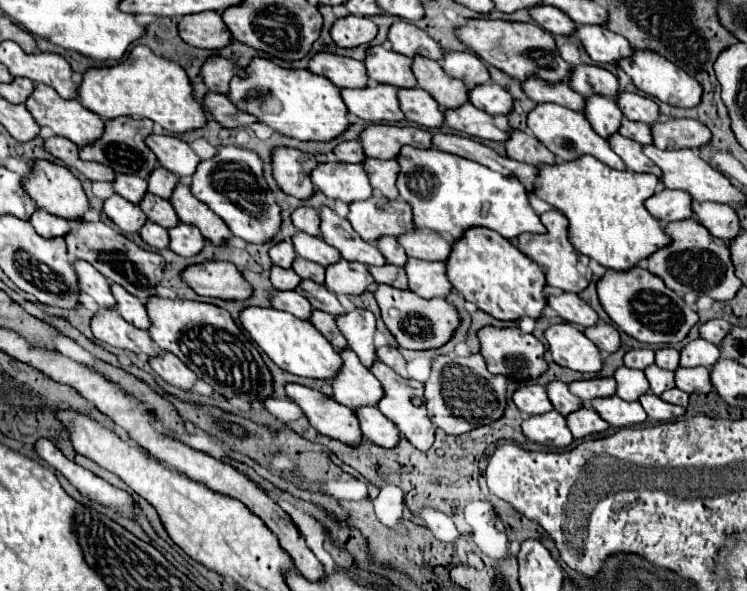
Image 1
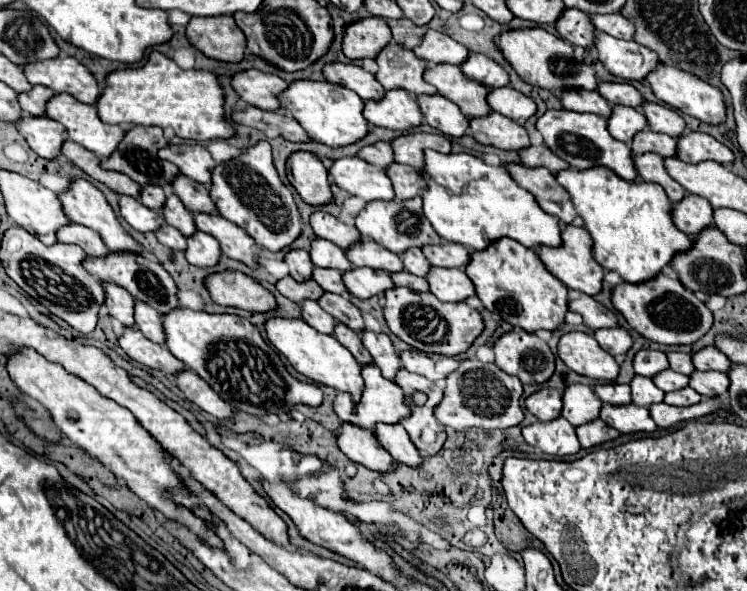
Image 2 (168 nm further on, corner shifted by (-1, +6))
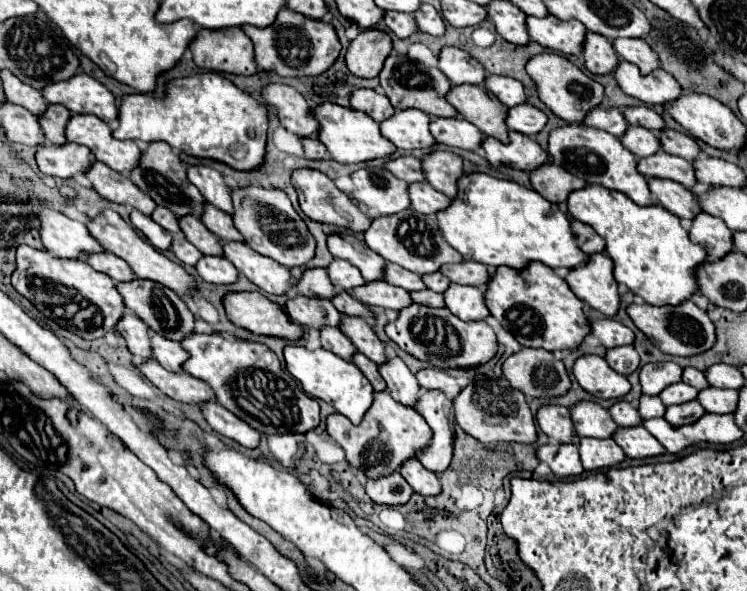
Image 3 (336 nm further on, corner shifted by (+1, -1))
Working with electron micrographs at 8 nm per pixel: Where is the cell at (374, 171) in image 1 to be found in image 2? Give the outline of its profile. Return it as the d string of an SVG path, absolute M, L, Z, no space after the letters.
M392 163L388 167L388 177L392 179L396 199L402 199L402 201L412 199L420 195L422 189L426 189L426 181L422 181L422 173L410 165Z

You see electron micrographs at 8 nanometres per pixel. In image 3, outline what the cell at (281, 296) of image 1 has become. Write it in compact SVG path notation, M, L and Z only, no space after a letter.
M332 326L320 328L320 342L322 342L322 348L334 352L344 360L350 360L352 354L356 352L356 346L350 342L350 338Z

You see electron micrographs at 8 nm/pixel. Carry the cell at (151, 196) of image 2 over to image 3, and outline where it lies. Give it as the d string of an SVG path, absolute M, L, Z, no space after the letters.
M156 206L156 210L152 212L152 220L158 222L162 228L166 228L170 232L180 232L176 216L168 208L164 208L164 206Z

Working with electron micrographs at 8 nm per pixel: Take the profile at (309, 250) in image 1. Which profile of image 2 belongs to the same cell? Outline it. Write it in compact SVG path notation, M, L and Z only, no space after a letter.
M316 239L310 247L310 257L312 263L316 267L324 267L324 269L338 269L342 273L354 269L354 265L348 261L348 257L344 255L342 249L338 249L338 245L326 241L326 239Z

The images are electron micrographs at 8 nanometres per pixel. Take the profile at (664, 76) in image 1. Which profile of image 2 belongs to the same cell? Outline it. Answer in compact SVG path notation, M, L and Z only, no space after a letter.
M660 63L656 67L656 71L652 71L648 75L648 83L652 85L652 91L654 95L664 101L666 105L674 107L674 109L680 109L682 113L686 115L692 115L696 117L698 121L702 123L710 123L710 125L720 125L726 121L726 103L724 103L724 95L718 87L678 69L678 67L668 67L664 63Z

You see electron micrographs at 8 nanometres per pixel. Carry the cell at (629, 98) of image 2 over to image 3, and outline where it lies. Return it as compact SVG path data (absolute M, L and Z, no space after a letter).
M628 106L628 108L624 108L622 114L628 120L628 124L632 124L632 126L644 126L648 130L662 130L664 128L662 116L656 114L648 106Z

